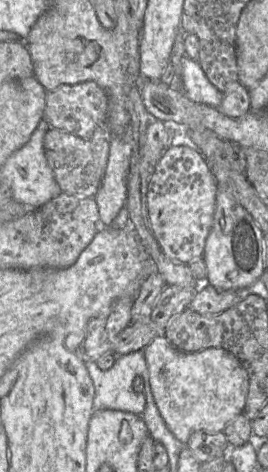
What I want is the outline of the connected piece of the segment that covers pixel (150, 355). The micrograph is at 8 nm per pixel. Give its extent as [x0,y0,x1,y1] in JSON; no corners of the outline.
[143,333,249,444]

